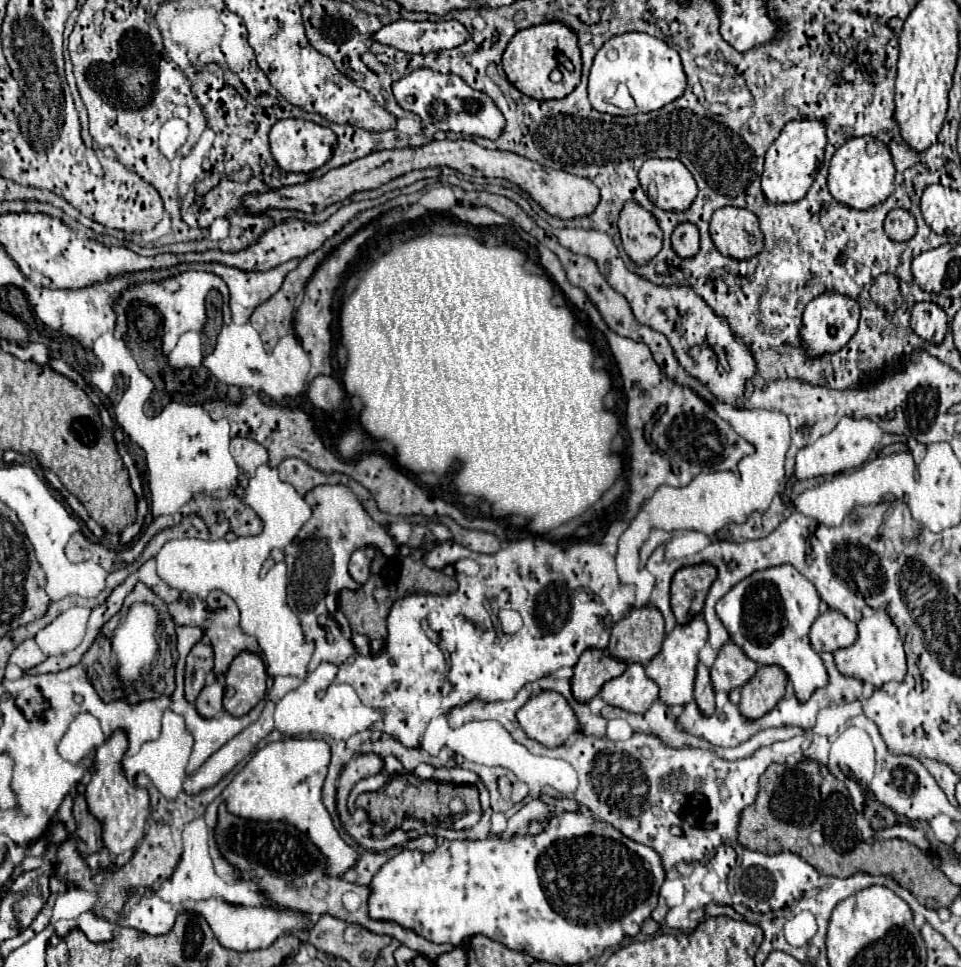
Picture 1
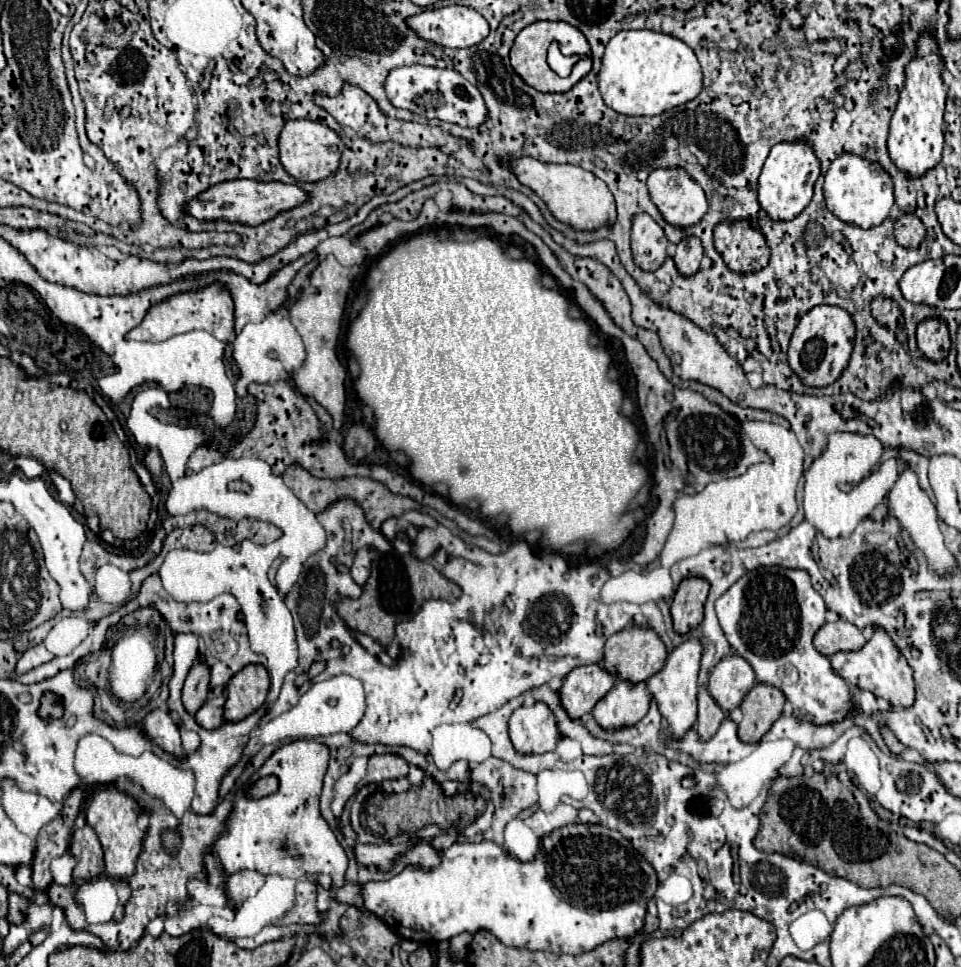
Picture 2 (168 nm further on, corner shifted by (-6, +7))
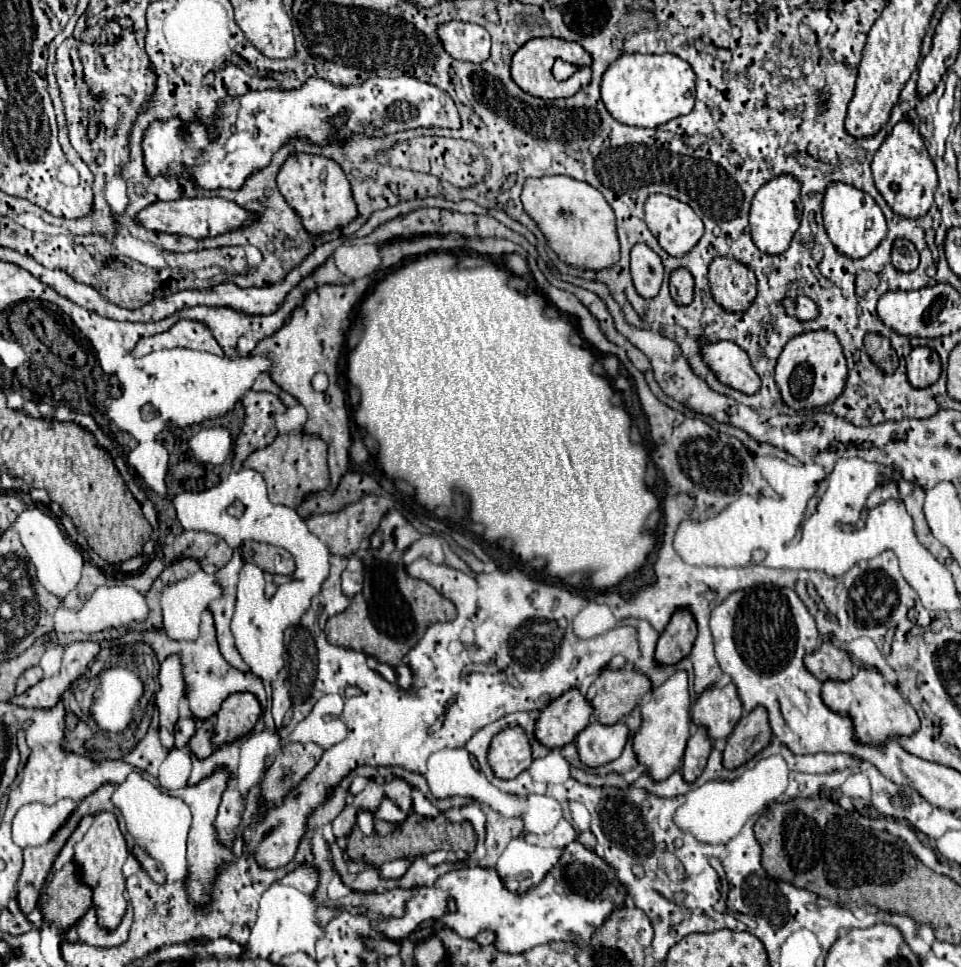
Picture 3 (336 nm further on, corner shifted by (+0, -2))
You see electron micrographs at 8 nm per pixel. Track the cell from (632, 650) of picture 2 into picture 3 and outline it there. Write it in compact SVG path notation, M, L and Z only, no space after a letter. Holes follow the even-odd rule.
M605 667L587 691L587 699L595 707L597 721L613 725L627 717L633 707L651 691L651 681L637 669Z

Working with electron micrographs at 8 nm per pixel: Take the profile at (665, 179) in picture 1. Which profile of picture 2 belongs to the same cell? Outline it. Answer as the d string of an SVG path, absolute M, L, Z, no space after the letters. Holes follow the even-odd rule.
M669 168L669 170L655 170L655 172L651 172L651 176L647 180L647 186L649 186L651 200L659 208L661 216L669 224L673 224L673 226L677 226L681 230L699 224L703 220L707 208L709 208L705 192L701 190L701 186L683 168Z

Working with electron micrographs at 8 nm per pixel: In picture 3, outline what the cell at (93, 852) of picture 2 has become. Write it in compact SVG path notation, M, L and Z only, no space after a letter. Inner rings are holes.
M73 861L53 873L47 893L51 899L39 907L43 919L61 927L77 923L93 903L91 887L81 881L81 871Z

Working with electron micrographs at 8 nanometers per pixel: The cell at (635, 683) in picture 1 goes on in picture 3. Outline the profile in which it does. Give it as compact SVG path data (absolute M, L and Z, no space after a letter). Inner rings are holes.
M593 719L579 735L577 735L577 749L581 761L589 767L597 767L617 759L629 739L629 727L623 721L615 725L603 725Z

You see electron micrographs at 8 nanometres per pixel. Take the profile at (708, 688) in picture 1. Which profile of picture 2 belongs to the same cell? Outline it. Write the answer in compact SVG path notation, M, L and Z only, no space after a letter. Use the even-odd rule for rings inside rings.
M703 686L699 690L699 718L697 718L697 734L701 740L711 740L713 734L719 730L719 724L723 722L725 712L717 708L715 700L709 696L707 688Z

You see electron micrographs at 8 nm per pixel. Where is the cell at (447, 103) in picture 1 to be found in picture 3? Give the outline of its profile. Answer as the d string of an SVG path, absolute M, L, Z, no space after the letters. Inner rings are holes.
M311 77L309 81L303 83L301 89L293 89L293 91L251 91L243 97L235 97L235 99L227 99L225 103L219 105L217 115L217 131L219 131L219 139L217 141L209 141L207 137L207 129L203 123L189 123L189 135L185 137L179 127L181 121L179 119L171 119L167 123L153 123L145 137L143 137L143 157L145 157L145 167L149 175L169 175L169 177L193 177L197 181L199 187L203 189L217 189L217 187L227 187L227 189L239 189L245 183L245 177L255 173L257 169L265 167L273 153L291 137L309 137L313 143L323 143L329 133L331 133L331 125L329 119L333 117L333 113L347 113L349 119L345 123L345 127L341 129L341 135L349 135L349 133L369 133L369 135L387 135L387 133L395 133L395 131L405 131L405 129L417 129L417 127L449 127L449 129L461 129L461 117L459 117L459 109L455 107L455 103L451 101L451 95L431 83L419 81L417 77L397 77L397 79L383 79L383 77L373 77L367 79L363 85L359 87L335 87L325 79L317 79Z

